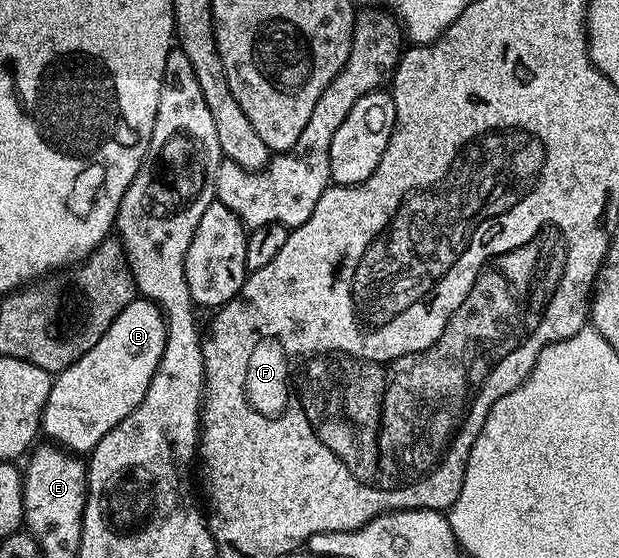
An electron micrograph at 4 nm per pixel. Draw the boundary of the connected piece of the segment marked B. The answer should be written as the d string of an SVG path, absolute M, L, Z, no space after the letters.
M135 298L128 302L128 306L124 306L124 310L116 314L116 322L108 326L104 338L100 338L100 342L96 342L96 346L92 346L92 350L88 350L84 358L72 362L72 366L53 377L48 402L42 411L41 431L45 435L47 432L54 439L51 441L75 454L93 452L100 438L108 434L108 430L115 428L124 418L128 418L128 414L132 414L132 410L136 410L136 406L140 406L152 382L152 374L156 374L165 345L166 317L162 315L162 309L145 298Z

